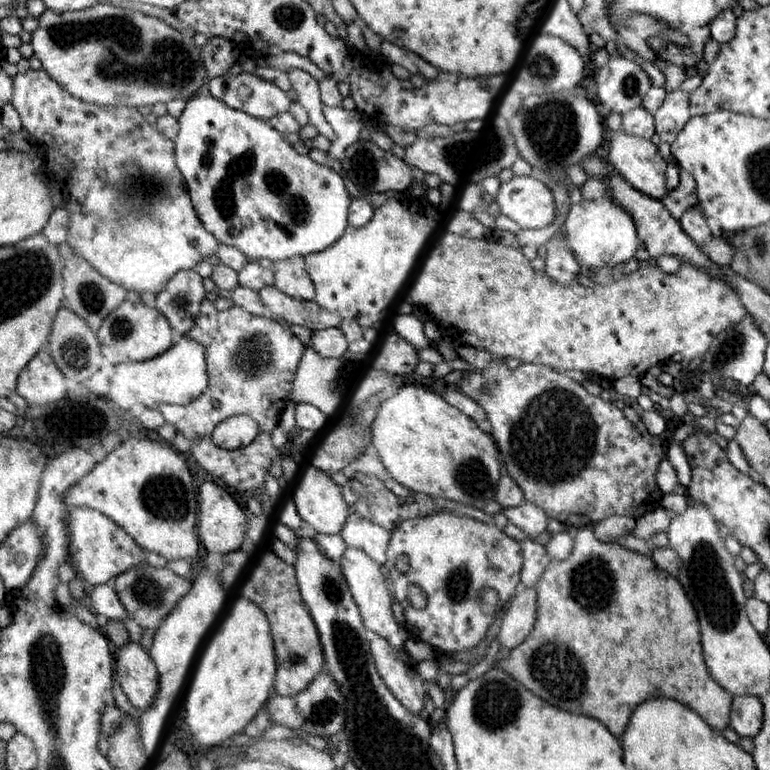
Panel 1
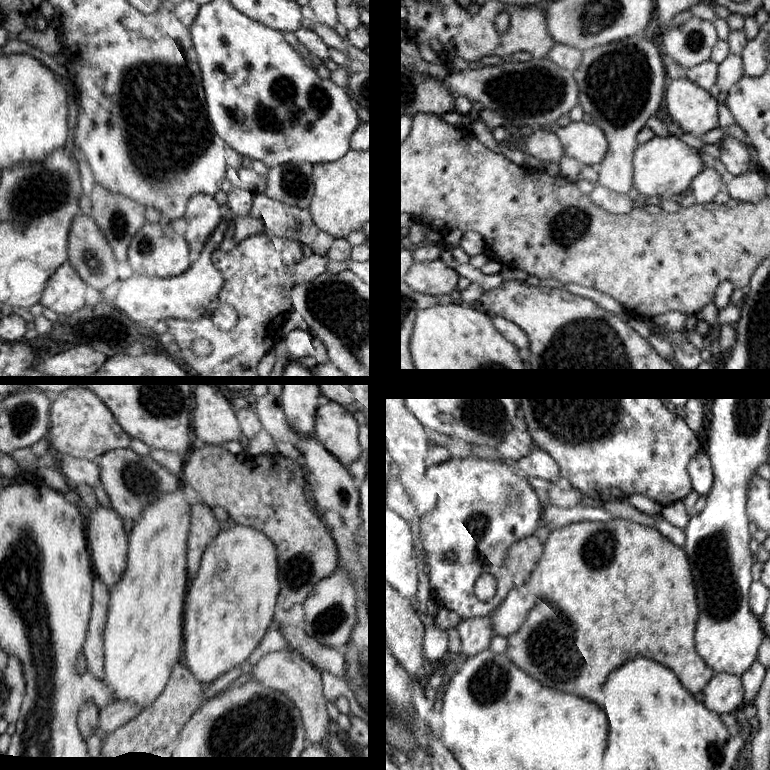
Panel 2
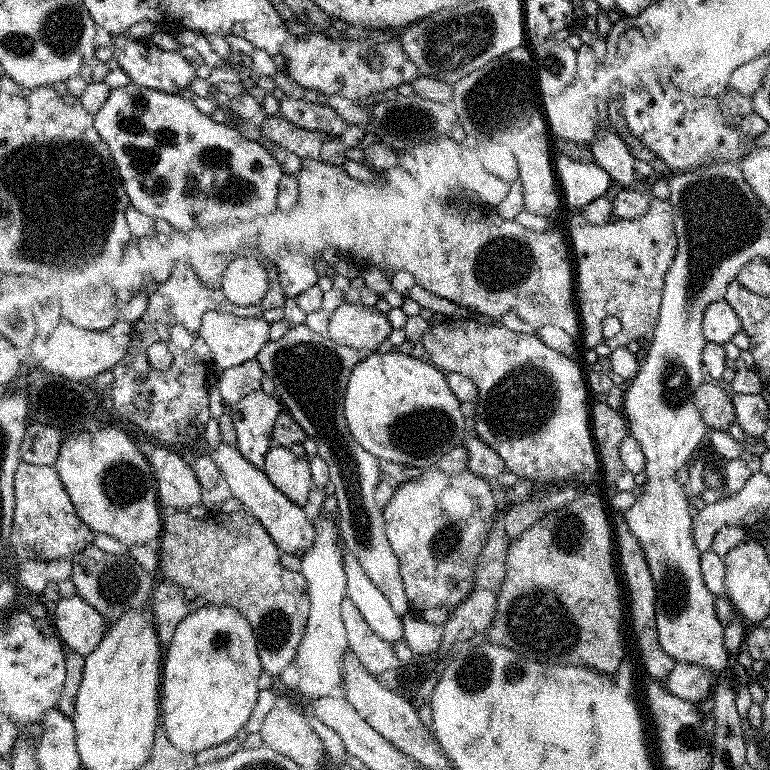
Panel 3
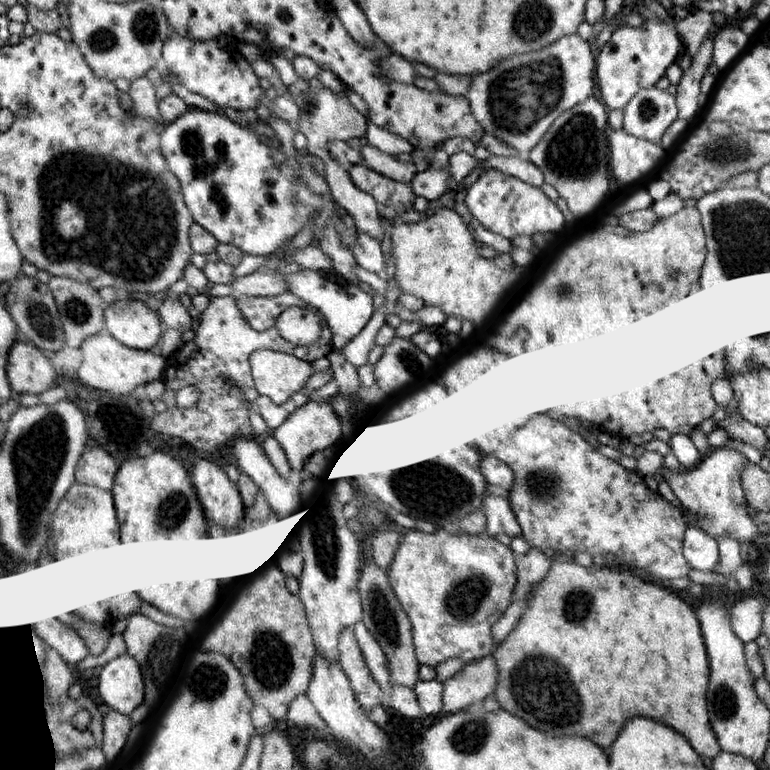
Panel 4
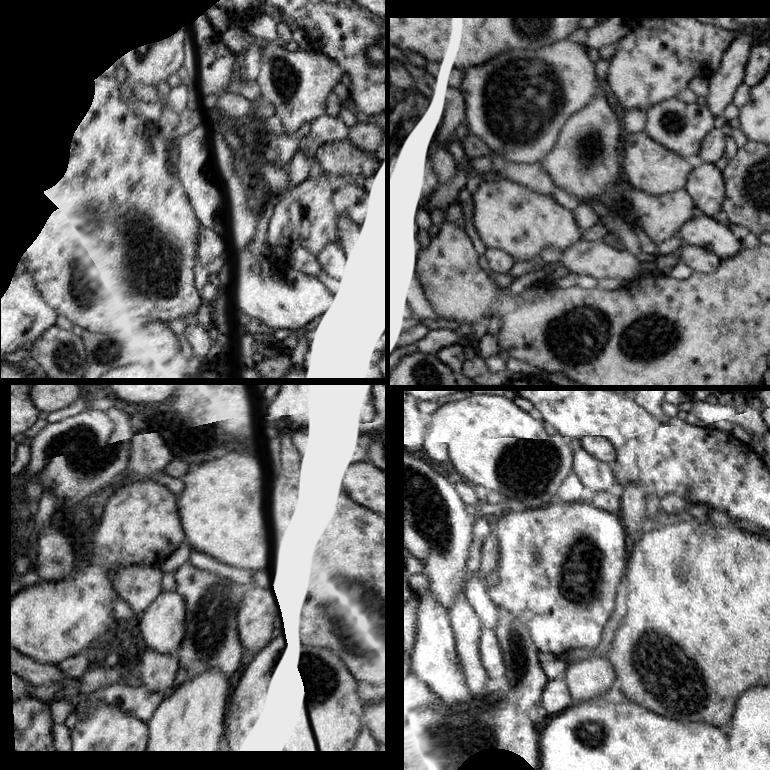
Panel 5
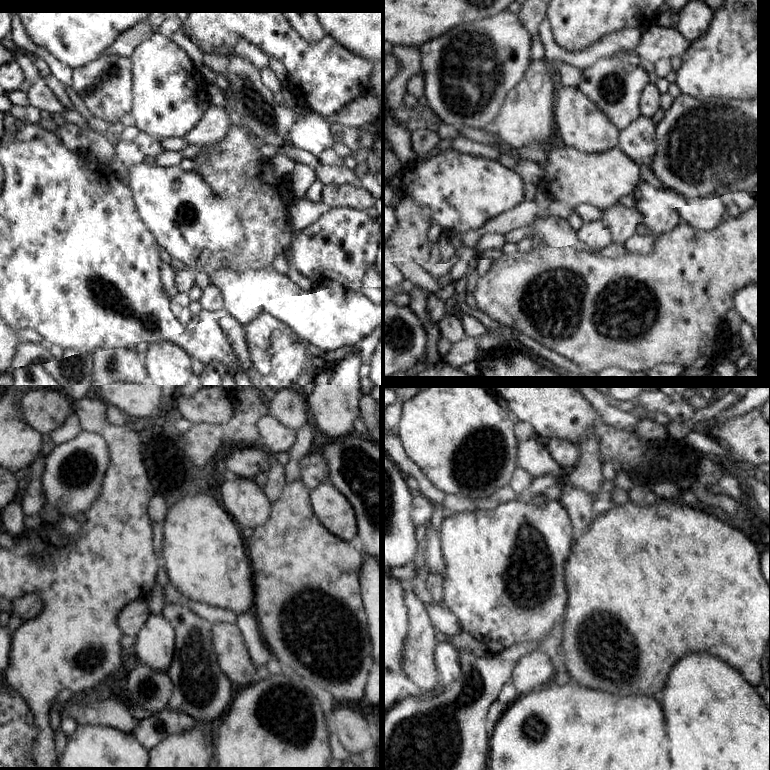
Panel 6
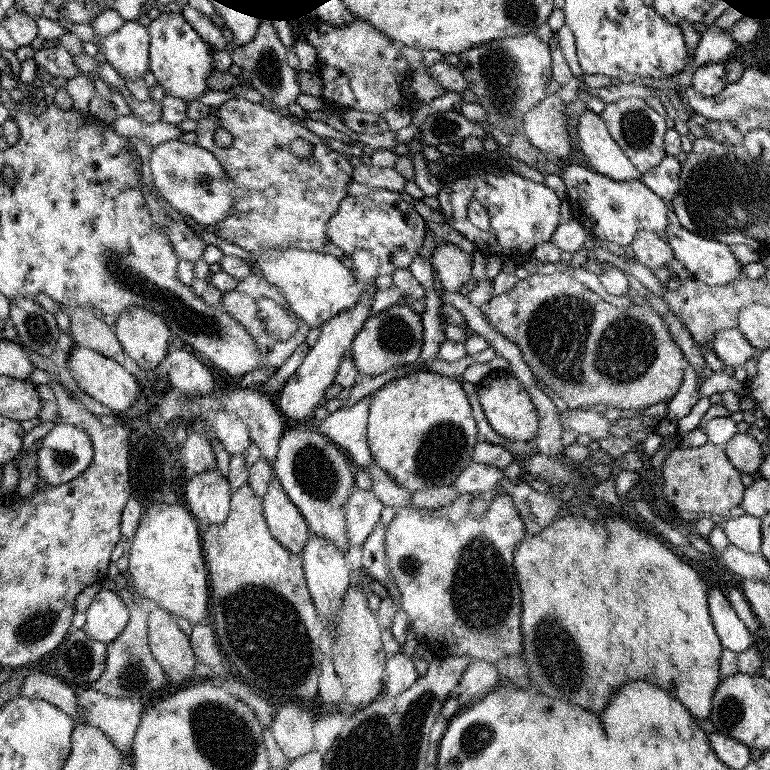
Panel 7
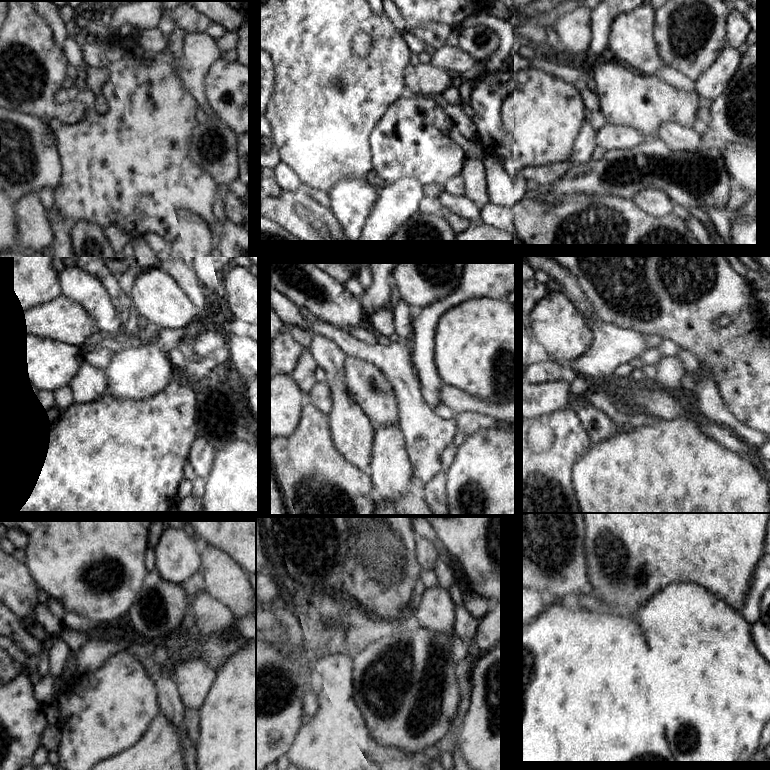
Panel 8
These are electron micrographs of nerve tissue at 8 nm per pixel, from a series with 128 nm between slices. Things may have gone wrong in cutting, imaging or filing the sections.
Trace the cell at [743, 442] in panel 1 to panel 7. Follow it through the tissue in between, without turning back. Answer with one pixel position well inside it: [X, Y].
[745, 455]

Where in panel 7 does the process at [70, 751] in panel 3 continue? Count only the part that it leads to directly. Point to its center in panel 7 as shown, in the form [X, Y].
[22, 746]

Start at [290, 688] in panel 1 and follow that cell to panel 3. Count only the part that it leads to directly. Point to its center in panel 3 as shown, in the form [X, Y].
[229, 560]

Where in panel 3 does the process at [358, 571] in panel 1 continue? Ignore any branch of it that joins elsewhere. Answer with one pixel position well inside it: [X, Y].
[374, 607]

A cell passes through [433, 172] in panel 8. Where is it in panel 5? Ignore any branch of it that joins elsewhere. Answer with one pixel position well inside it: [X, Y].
[307, 216]

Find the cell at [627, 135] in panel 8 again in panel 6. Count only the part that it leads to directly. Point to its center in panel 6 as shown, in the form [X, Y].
[522, 216]

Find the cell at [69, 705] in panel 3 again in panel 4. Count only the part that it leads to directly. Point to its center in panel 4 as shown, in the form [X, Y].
[117, 728]

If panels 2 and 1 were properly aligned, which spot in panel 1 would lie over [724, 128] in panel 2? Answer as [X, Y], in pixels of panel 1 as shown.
[668, 174]

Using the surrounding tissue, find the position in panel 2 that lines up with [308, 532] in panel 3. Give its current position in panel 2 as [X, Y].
[344, 481]

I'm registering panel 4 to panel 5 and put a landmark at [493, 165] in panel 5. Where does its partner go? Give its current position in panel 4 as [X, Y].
[491, 157]

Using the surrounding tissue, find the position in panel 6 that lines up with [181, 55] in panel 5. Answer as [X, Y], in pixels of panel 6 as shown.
[131, 106]

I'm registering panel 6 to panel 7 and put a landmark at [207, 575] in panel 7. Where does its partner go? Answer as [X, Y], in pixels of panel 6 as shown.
[255, 571]

